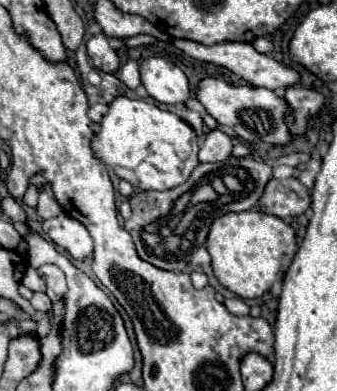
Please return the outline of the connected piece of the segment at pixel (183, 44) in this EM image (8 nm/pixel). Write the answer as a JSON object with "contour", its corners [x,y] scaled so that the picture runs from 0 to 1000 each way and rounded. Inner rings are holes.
{"contour":[[[516,100],[510,110],[516,110],[534,130],[546,130],[552,141],[564,141],[570,151],[671,171],[671,176],[682,176],[700,197],[736,207],[736,212],[754,217],[754,223],[783,223],[783,228],[801,228],[801,233],[825,233],[825,228],[843,228],[843,223],[861,223],[861,217],[884,217],[884,212],[890,212],[890,192],[884,192],[878,176],[849,171],[849,166],[825,161],[819,151],[766,136],[742,110],[706,110],[706,105],[688,110],[688,105],[682,105],[682,110],[623,115],[623,120],[611,120],[611,115],[599,115],[599,110],[582,110],[582,105],[558,105],[558,100]]]}

